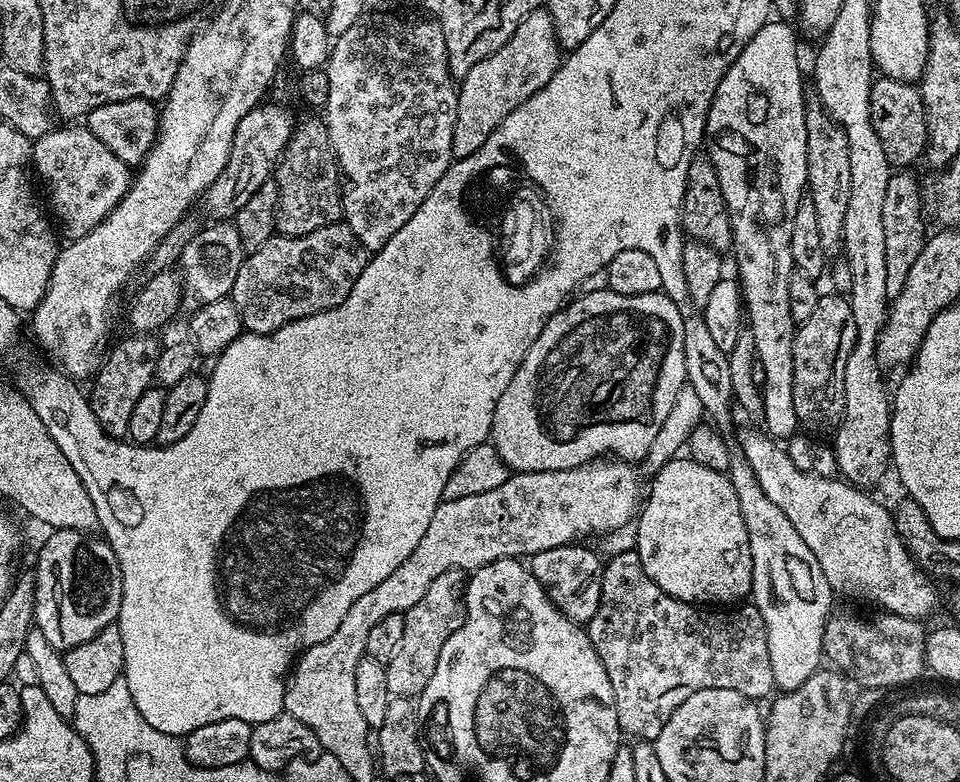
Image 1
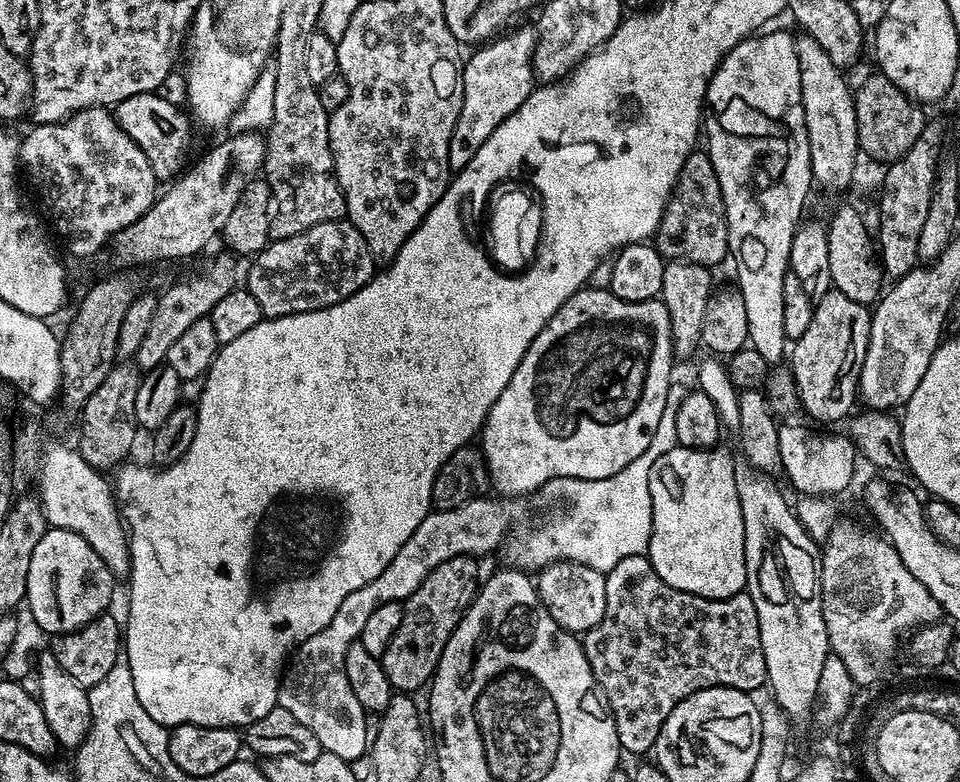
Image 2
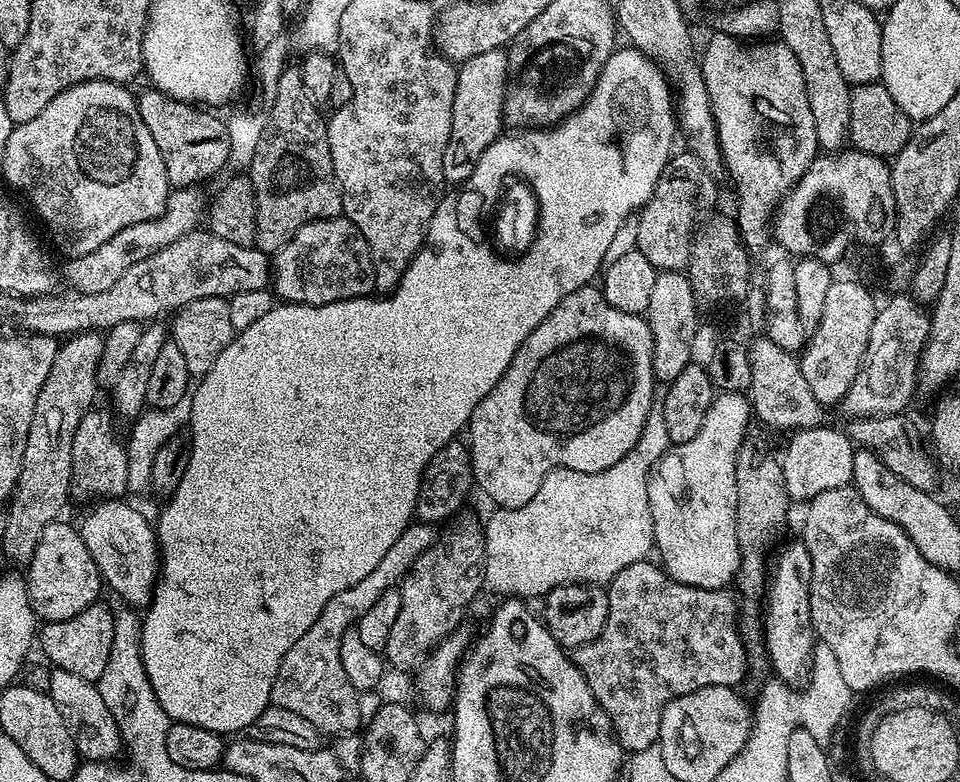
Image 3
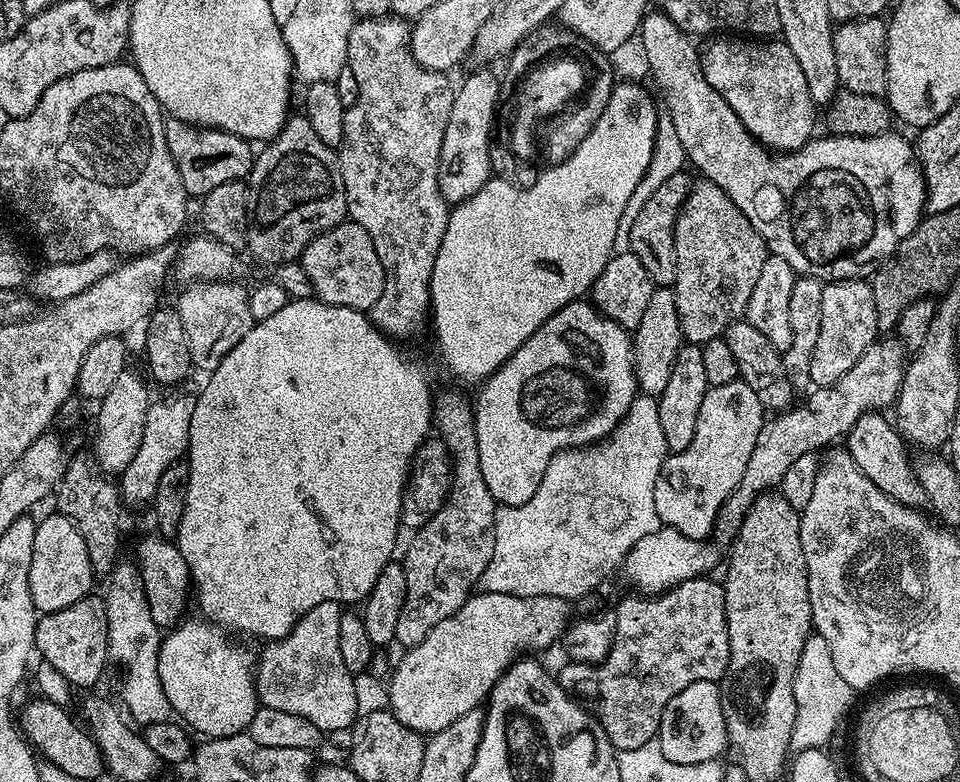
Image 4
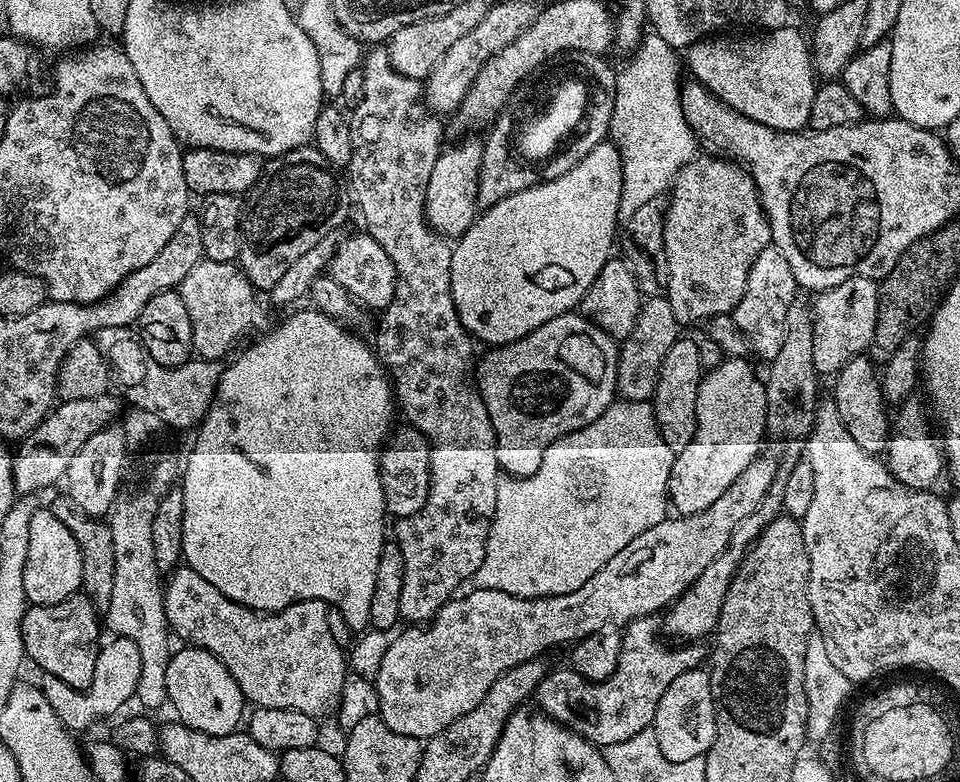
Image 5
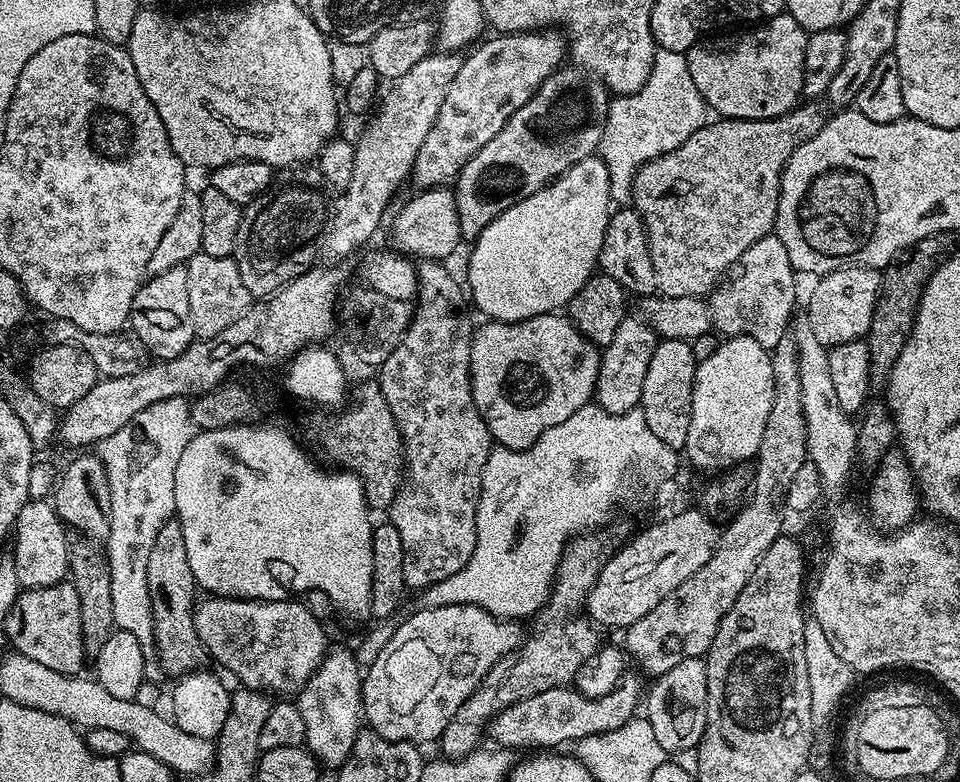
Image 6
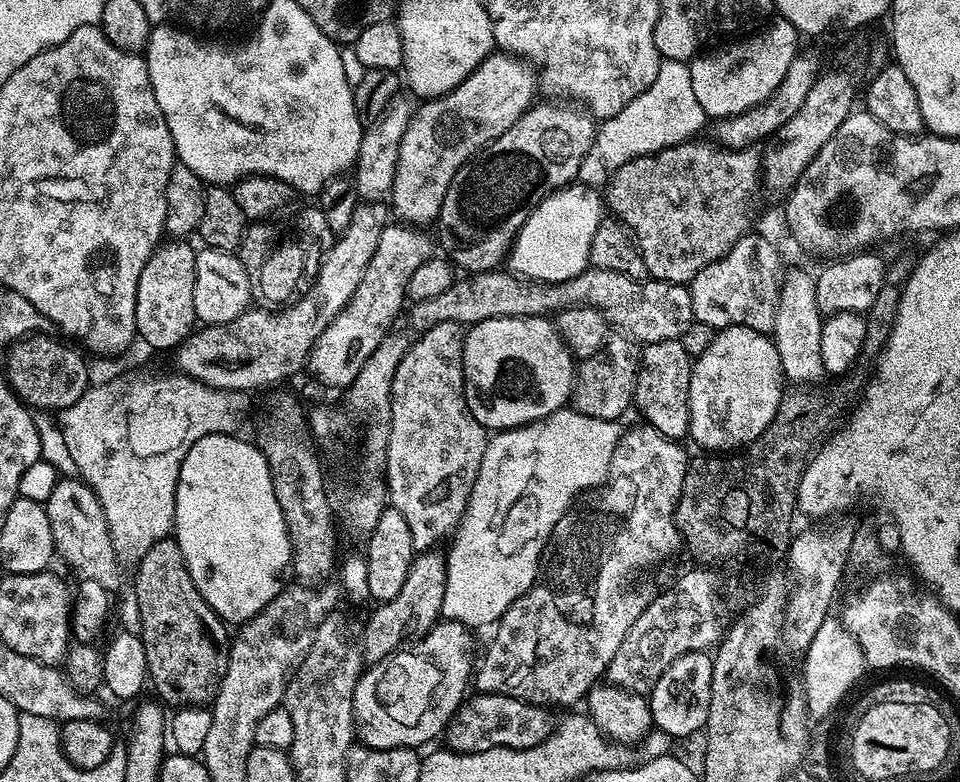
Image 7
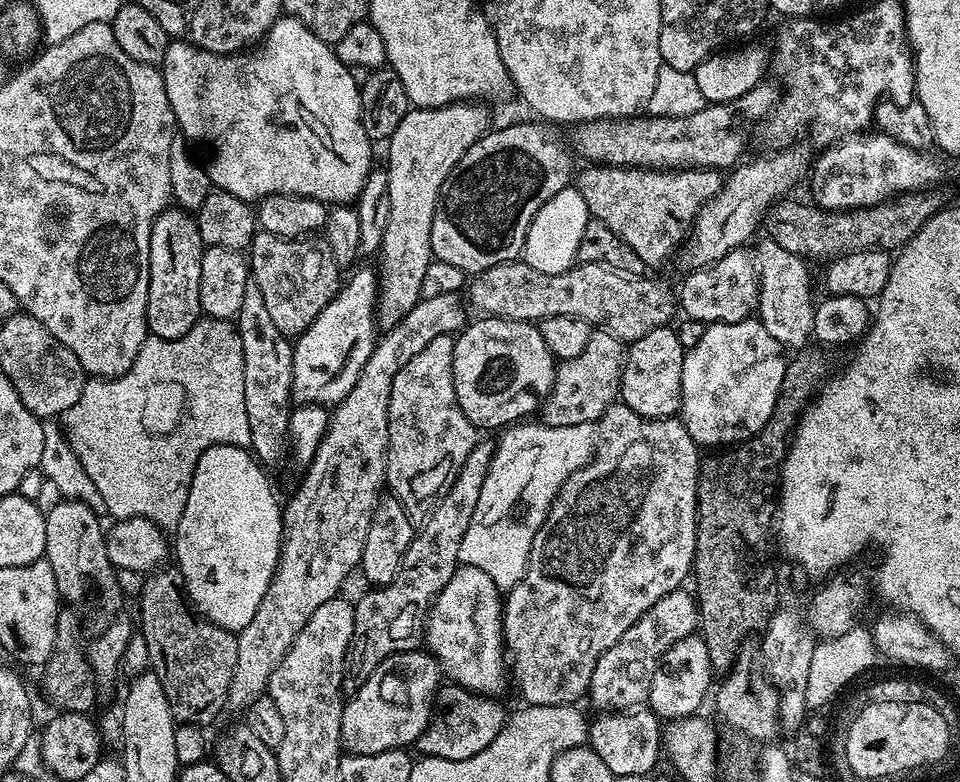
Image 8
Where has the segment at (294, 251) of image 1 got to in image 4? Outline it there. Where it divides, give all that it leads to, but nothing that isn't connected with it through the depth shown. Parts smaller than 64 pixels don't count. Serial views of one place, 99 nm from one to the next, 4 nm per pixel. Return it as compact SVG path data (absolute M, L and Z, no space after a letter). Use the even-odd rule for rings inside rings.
M345 222L315 236L306 246L299 258L299 266L310 282L315 299L324 304L346 306L362 313L367 313L378 302L384 289L384 271L382 262L378 262L378 254L374 254L374 242L370 242L370 234L362 230L362 226Z

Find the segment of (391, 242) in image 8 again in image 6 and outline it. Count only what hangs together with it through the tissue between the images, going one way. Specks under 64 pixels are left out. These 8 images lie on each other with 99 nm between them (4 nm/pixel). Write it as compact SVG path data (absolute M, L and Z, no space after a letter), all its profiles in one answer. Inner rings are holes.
M559 31L510 32L493 37L493 40L477 43L467 53L469 56L461 59L458 74L454 82L450 82L446 102L442 102L442 110L438 110L438 118L434 126L430 126L422 150L418 150L418 158L414 158L410 180L417 184L417 189L439 188L455 181L466 162L470 162L470 158L506 126L508 119L530 102L542 82L565 63L566 40Z

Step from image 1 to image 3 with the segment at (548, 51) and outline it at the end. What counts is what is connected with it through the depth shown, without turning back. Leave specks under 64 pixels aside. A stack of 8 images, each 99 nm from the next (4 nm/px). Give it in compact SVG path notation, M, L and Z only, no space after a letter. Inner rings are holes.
M495 48L486 50L474 58L463 61L456 74L454 106L450 122L450 138L446 142L446 154L442 154L442 170L449 185L466 183L474 174L474 168L486 149L502 135L505 127L504 95L508 93L510 63L507 51Z

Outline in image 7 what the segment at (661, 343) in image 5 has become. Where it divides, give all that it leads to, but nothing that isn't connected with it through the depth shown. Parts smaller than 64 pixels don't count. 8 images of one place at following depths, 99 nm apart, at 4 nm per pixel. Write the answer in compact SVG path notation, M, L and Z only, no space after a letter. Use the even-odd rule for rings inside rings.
M609 335L604 348L598 350L598 354L579 361L576 369L576 385L572 387L571 403L577 412L590 414L590 418L619 421L620 415L633 407L636 398L641 349L628 336L617 335Z

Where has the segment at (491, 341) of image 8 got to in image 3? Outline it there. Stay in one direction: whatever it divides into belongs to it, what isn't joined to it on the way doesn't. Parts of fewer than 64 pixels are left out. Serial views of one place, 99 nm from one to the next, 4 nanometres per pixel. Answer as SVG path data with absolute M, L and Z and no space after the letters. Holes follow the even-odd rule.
M596 286L579 288L574 290L574 294L566 294L566 298L562 298L562 302L554 306L554 310L550 310L550 314L546 314L544 321L532 331L530 338L526 338L522 346L518 346L518 354L514 354L506 374L502 374L494 390L490 390L490 394L486 394L482 402L478 402L474 414L468 419L466 440L472 454L472 475L475 487L479 491L481 488L493 500L496 508L517 508L526 506L526 502L530 502L530 498L538 494L538 486L542 486L546 474L550 474L555 468L601 472L614 466L614 462L626 458L626 454L630 454L630 450L638 442L642 434L642 426L646 426L646 418L654 407L655 400L652 399L656 396L658 381L652 369L653 354L654 338L650 334L650 326L643 315L635 316L626 314L626 310L614 310L614 306L606 302L603 291Z

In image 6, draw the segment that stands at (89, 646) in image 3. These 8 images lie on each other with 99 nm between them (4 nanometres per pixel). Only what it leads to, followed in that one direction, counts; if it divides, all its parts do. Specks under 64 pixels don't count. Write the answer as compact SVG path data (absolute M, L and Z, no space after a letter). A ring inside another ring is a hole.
M61 582L45 588L23 589L6 614L2 632L15 651L50 670L58 670L58 674L79 676L85 671L86 653L78 590L74 590L71 582Z

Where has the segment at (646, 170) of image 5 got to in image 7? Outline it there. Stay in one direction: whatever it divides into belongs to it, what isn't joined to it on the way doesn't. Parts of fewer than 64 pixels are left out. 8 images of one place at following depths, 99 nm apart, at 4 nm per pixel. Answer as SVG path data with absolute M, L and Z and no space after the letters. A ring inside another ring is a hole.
M661 59L658 78L654 78L654 82L650 82L634 102L626 102L618 114L599 121L591 155L597 156L608 170L615 170L639 156L675 148L685 140L693 139L701 133L698 131L704 123L706 117L698 97L694 95L688 64L682 60Z

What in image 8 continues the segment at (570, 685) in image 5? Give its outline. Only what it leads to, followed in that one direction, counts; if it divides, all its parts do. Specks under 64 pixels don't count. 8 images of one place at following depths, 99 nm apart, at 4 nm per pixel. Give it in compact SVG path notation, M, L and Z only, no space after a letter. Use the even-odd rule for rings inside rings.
M445 683L438 693L438 711L433 715L428 728L420 735L418 748L424 756L465 760L482 754L498 738L506 723L506 711L499 699L469 692L461 684Z

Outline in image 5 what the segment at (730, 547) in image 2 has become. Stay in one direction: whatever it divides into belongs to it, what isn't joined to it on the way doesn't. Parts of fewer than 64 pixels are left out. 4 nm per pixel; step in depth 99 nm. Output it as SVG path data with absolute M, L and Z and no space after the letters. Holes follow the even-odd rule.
M725 358L717 368L709 368L703 373L700 385L698 386L698 406L696 407L696 436L690 438L690 446L686 446L686 450L676 453L676 461L672 467L670 474L670 482L668 483L668 503L681 516L693 516L702 510L706 510L706 506L711 506L720 495L728 489L730 482L734 482L734 478L738 478L738 474L742 474L742 470L746 470L746 466L750 466L750 462L754 462L756 456L761 455L760 439L765 439L766 429L766 394L764 393L764 380L756 377L756 372L747 364L748 360L744 358Z

